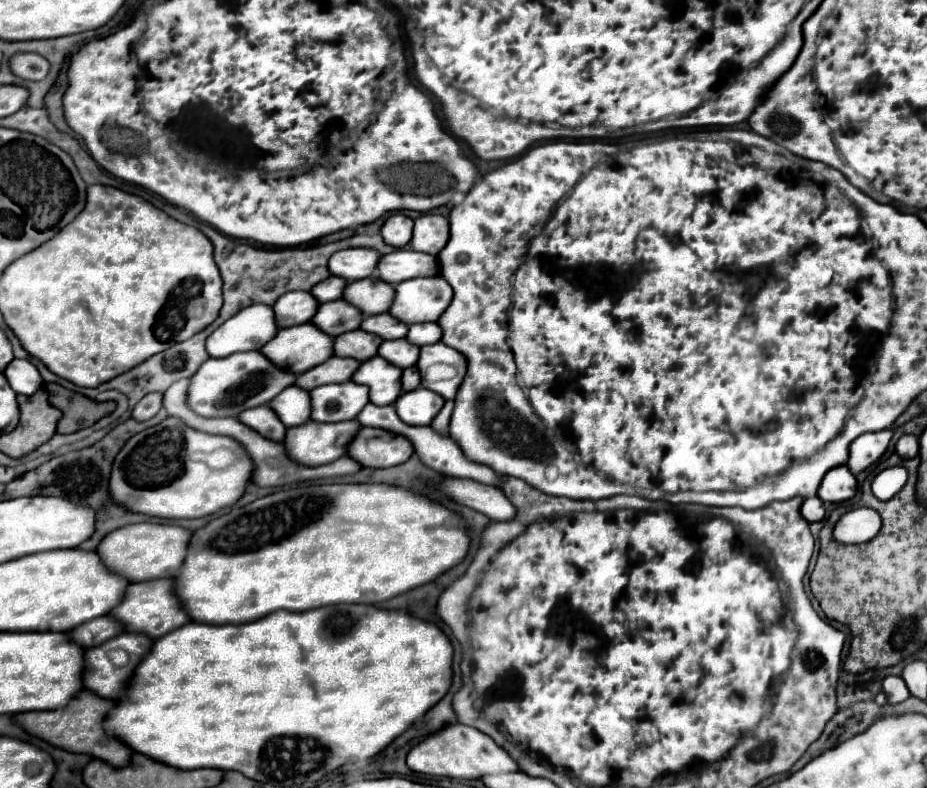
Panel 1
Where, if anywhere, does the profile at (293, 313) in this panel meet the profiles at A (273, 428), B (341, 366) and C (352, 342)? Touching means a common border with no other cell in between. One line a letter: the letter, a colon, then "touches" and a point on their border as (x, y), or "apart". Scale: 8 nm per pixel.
A: apart
B: apart
C: apart

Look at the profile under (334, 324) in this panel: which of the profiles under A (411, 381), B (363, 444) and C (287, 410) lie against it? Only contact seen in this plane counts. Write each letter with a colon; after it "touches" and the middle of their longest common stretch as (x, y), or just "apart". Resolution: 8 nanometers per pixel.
A: apart
B: apart
C: apart

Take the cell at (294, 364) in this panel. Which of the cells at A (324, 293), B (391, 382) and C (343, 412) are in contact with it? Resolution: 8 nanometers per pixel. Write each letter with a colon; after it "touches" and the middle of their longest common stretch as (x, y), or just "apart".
A: apart
B: apart
C: apart

